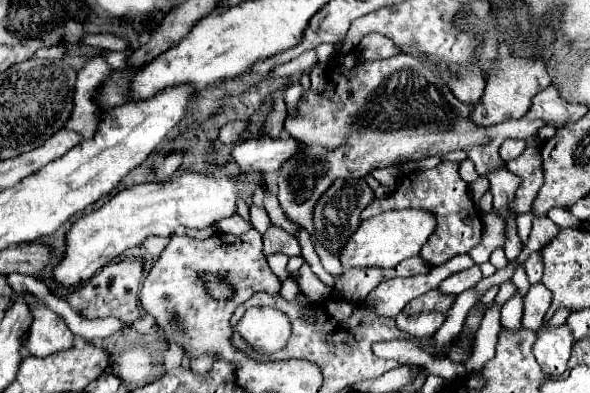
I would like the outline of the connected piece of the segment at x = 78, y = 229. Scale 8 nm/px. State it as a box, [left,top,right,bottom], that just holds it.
[53,174,263,288]

